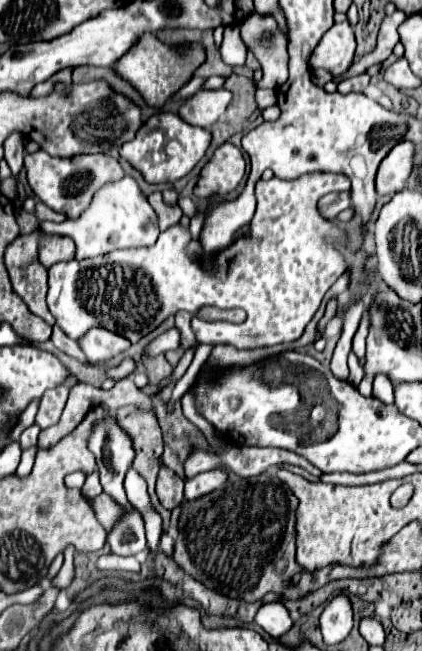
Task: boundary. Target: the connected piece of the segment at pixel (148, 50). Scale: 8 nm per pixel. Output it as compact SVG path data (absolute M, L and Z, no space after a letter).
M142 35L114 65L112 71L130 83L150 107L162 107L194 73L194 69L204 61L204 49L192 45L188 51L172 49L164 45L156 35Z

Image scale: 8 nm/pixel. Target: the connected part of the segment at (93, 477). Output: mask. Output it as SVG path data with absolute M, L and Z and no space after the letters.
M95 469L90 475L86 476L81 491L87 498L94 498L103 493L103 488L99 481L99 473L97 469Z

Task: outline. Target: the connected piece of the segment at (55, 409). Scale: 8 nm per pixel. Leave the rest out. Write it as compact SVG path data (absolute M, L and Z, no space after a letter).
M72 377L64 387L56 387L56 389L50 389L44 393L40 407L38 407L38 415L36 415L36 425L40 425L40 429L46 429L46 427L52 427L54 423L58 423L62 409L66 405L66 399L68 399L68 391L74 383L78 383L76 377Z

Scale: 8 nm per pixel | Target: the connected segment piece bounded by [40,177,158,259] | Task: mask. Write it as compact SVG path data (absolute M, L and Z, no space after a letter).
M124 177L122 181L108 183L100 189L92 205L78 219L68 219L64 223L40 221L40 227L50 235L70 235L76 243L76 259L88 259L116 249L150 247L158 237L156 213L148 205L146 197L140 195L138 183L132 177Z

